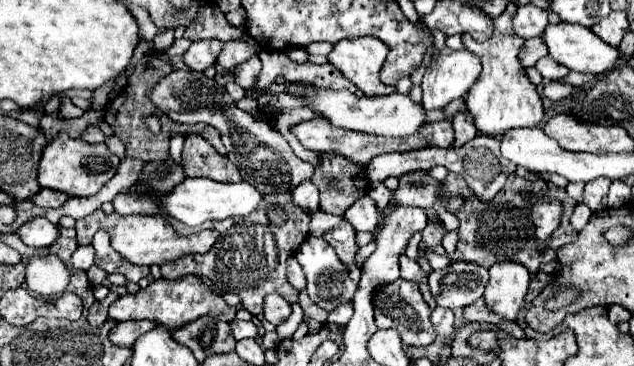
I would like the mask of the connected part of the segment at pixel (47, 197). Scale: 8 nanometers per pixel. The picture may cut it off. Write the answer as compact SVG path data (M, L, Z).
M41 189L37 197L29 197L29 201L33 201L37 207L45 207L45 209L59 209L67 199L69 199L67 193L53 191L53 189Z

